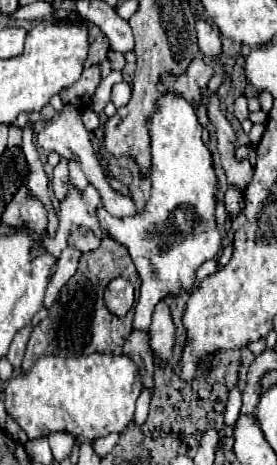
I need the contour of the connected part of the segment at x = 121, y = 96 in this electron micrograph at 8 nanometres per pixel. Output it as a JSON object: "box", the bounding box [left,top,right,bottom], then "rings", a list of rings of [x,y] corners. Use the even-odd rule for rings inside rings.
{"box":[111,81,131,107],"rings":[[[121,81],[121,83],[115,83],[113,85],[113,91],[111,91],[111,101],[115,107],[123,107],[127,105],[131,99],[131,85],[127,81]]]}

